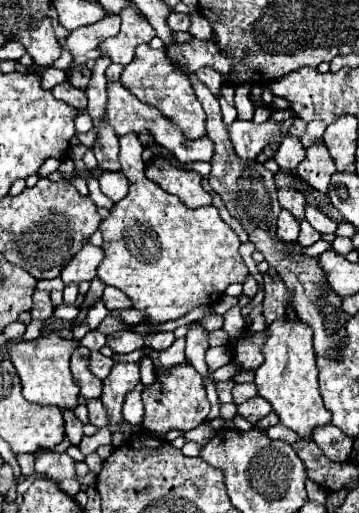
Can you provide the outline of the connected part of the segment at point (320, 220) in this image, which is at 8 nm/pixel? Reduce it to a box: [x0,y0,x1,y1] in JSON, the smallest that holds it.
[305,206,337,234]

